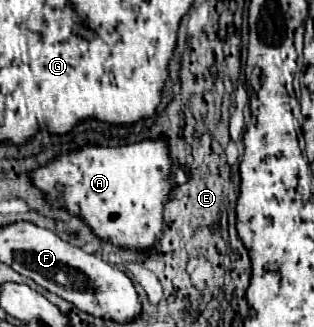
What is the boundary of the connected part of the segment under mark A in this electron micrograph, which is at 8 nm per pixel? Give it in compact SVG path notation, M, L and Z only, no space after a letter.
M153 139L115 149L85 147L77 153L59 155L53 163L33 171L31 177L45 193L61 183L67 209L73 215L81 215L97 237L125 249L147 251L155 245L155 239L161 237L163 203L167 201L167 193L171 193L175 185L185 183L189 171L169 159L165 139Z

